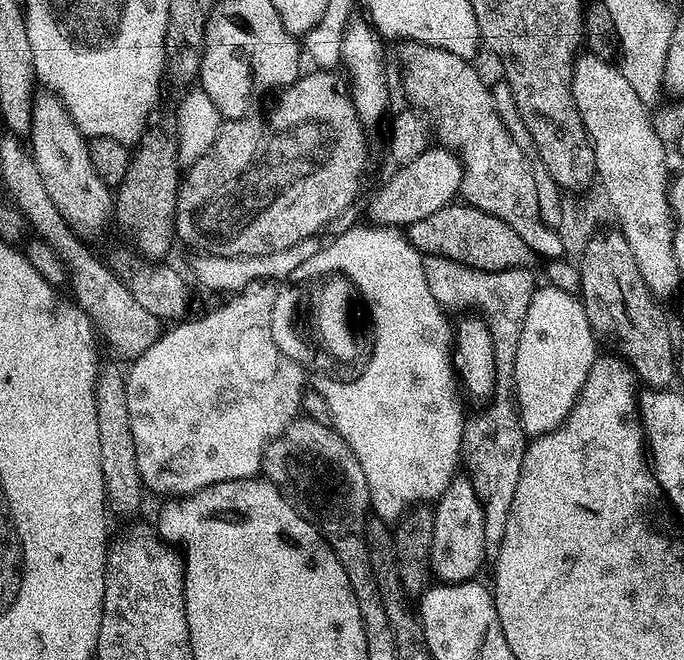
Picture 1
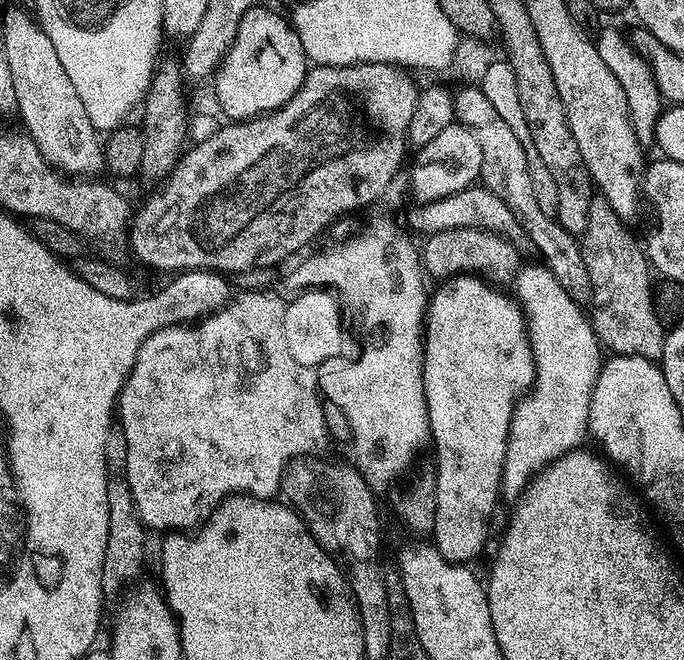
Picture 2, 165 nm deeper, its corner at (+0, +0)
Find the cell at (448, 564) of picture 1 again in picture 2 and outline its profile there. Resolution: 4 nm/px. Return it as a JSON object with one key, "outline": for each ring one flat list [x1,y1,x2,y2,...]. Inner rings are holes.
{"outline":[[461,274,453,276,439,285,436,293,431,293,428,307,424,314,424,331,426,333,426,347,424,350,424,397,426,398,426,410,428,411,428,430,430,444,436,447,434,455,434,467,438,478,438,514,436,525,431,535,434,537,434,547,441,554,452,561,453,564,467,565,484,548,488,540,488,523,492,520,492,511,496,508,496,499,502,496,502,481,504,478,504,466,508,459,508,435,512,430,512,417,514,406,532,392,536,382,536,358,532,353,532,342,528,337,528,321,524,309,511,295,499,292,491,288,487,279,476,274]]}

